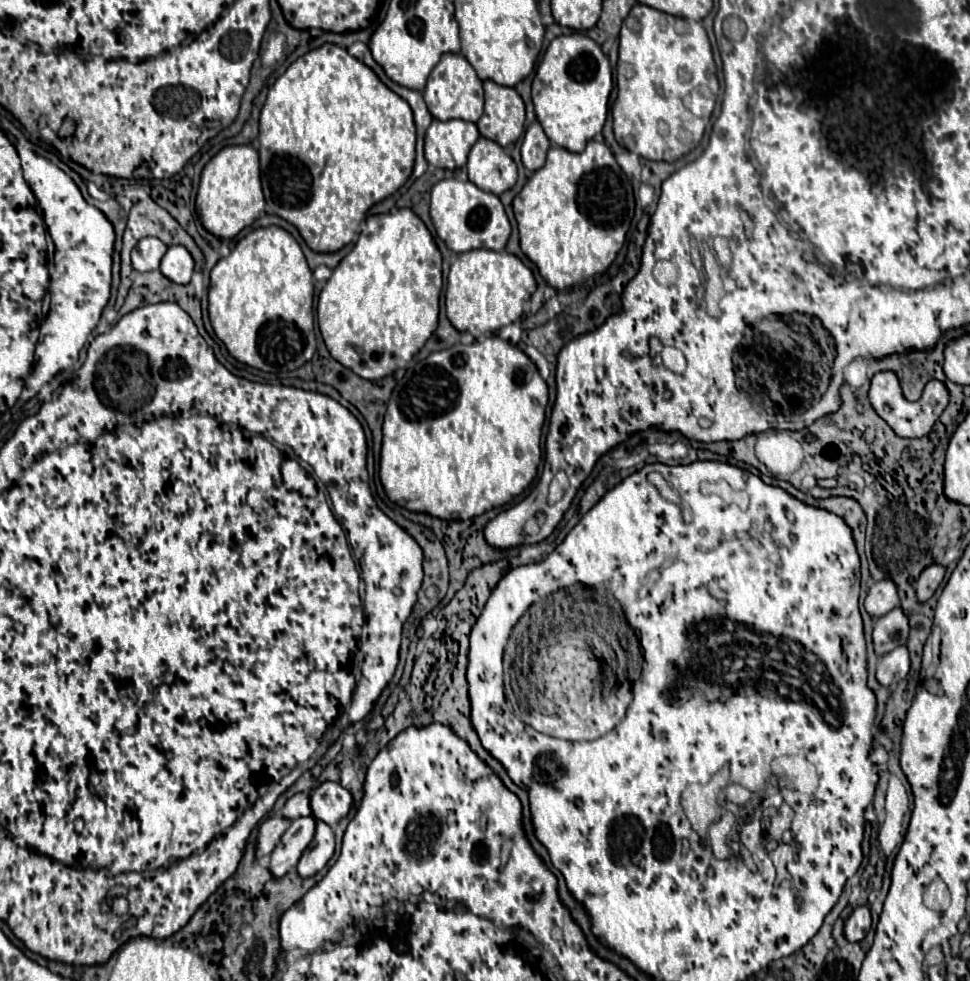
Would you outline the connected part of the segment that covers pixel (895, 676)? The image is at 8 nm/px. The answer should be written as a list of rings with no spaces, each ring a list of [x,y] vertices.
[[[902,646],[880,658],[876,668],[876,680],[884,688],[890,688],[900,680],[904,680],[908,676],[908,670],[910,670],[910,656],[906,646]]]

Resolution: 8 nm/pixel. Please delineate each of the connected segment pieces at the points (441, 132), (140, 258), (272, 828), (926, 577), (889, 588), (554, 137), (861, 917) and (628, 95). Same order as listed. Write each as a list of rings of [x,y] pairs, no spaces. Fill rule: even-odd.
[[[432,120],[426,132],[426,144],[424,144],[426,160],[446,170],[464,168],[468,152],[478,138],[480,134],[476,134],[476,124],[472,122]]]
[[[142,238],[132,250],[132,266],[138,272],[150,272],[160,266],[162,256],[166,254],[168,246],[162,244],[158,238]]]
[[[268,818],[260,830],[258,830],[258,838],[256,838],[256,860],[264,862],[266,856],[270,856],[270,852],[274,850],[274,846],[278,844],[280,836],[286,832],[286,828],[290,826],[288,820],[284,818]]]
[[[932,564],[930,568],[926,568],[926,572],[922,572],[922,576],[918,578],[918,584],[916,584],[918,602],[930,600],[932,594],[938,590],[942,578],[944,578],[944,568],[942,568],[942,566]]]
[[[882,580],[878,584],[874,584],[868,590],[868,596],[864,600],[864,608],[866,612],[876,620],[880,616],[884,616],[886,612],[894,610],[898,604],[898,592],[896,592],[896,584],[892,580]]]
[[[584,34],[558,36],[550,42],[532,82],[536,118],[550,142],[570,152],[582,152],[588,140],[602,132],[612,92],[612,68],[600,46]]]
[[[860,906],[856,910],[852,910],[852,914],[844,920],[844,936],[848,942],[860,942],[866,932],[870,930],[872,918],[870,918],[870,910],[868,906]]]
[[[636,4],[620,30],[616,100],[612,104],[618,144],[644,160],[676,162],[692,152],[710,122],[720,82],[710,40],[700,22]]]

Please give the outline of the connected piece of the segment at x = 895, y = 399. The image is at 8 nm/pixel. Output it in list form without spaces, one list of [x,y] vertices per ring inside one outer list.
[[[884,370],[884,372],[878,372],[874,374],[872,378],[872,384],[870,384],[870,402],[874,406],[874,410],[890,424],[890,428],[902,436],[902,438],[922,438],[926,436],[934,422],[936,422],[944,412],[944,408],[948,406],[948,388],[940,382],[940,380],[930,380],[922,392],[922,396],[916,400],[916,402],[908,402],[902,394],[898,394],[898,378],[894,372],[890,370]]]

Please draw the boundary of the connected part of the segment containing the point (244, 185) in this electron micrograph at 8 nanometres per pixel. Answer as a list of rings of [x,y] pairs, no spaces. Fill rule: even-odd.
[[[250,144],[226,146],[204,166],[196,194],[196,212],[202,226],[216,238],[234,238],[264,212],[258,152]]]

